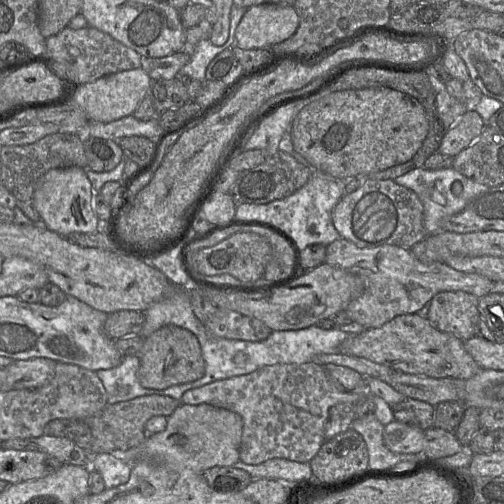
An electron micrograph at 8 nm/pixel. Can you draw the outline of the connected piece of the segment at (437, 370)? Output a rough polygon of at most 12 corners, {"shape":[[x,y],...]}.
{"shape":[[402,314],[349,335],[341,352],[403,373],[467,380],[463,340]]}

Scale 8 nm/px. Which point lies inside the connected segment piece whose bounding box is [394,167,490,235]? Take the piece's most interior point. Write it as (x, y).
(445, 192)

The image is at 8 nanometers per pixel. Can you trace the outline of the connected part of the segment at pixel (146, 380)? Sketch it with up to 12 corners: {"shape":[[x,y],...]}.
{"shape":[[166,325],[144,338],[138,379],[165,389],[198,380],[197,337]]}

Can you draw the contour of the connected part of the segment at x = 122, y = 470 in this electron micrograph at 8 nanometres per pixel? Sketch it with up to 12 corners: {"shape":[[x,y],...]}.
{"shape":[[112,453],[93,455],[89,467],[105,488],[125,484],[132,463]]}

